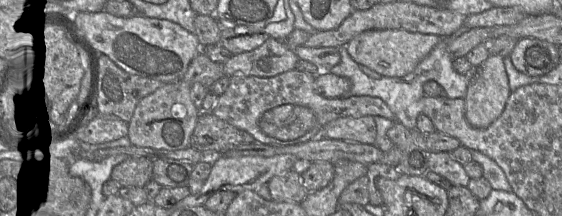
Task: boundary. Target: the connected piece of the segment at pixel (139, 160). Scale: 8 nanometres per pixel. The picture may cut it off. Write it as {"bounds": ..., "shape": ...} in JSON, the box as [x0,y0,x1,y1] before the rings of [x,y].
{"bounds":[110,157,152,188],"shape":[[[128,157],[113,168],[110,179],[115,181],[119,185],[119,188],[144,188],[152,180],[152,160],[147,157]]]}

